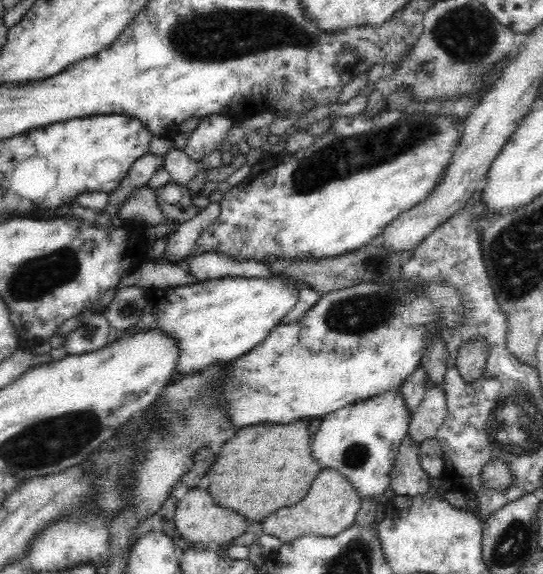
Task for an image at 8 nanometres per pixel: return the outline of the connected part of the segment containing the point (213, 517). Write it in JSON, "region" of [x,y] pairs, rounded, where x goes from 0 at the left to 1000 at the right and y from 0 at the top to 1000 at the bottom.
{"region":[[[350,854],[324,878],[322,913],[331,937],[354,944],[354,948],[372,948],[383,955],[390,941],[398,941],[396,951],[420,946],[420,941],[438,937],[453,923],[453,906],[438,899],[435,892],[411,883],[394,882],[390,868],[376,854]]]}

